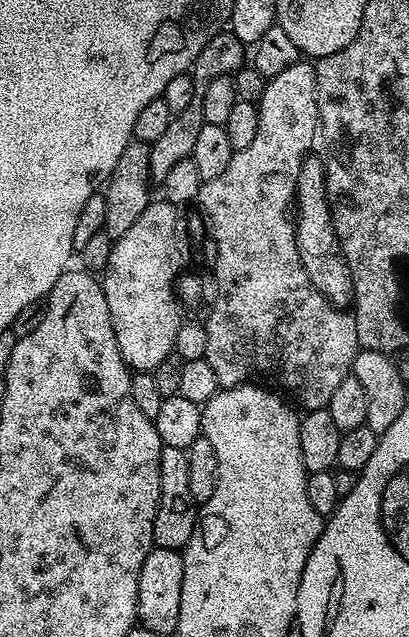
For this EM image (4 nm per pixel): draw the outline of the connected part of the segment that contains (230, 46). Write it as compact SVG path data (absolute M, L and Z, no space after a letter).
M224 29L207 42L205 49L201 49L201 53L197 53L194 63L189 68L189 74L193 79L193 101L189 101L189 106L184 111L174 115L169 129L165 129L164 135L155 143L150 144L149 165L151 166L152 180L164 180L166 174L179 161L191 158L193 144L197 141L197 136L201 134L204 124L201 100L205 98L205 89L211 79L222 75L234 76L235 70L243 63L243 51L245 51L244 43L237 41L237 37L231 34L230 30Z

